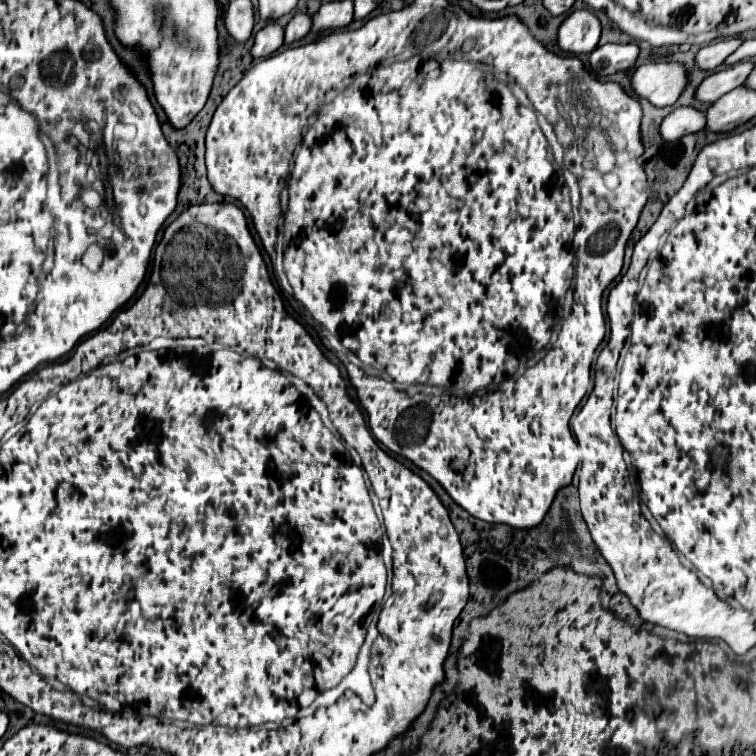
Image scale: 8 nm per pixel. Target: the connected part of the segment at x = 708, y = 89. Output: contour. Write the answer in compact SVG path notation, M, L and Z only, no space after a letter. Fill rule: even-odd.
M739 62L739 64L731 66L731 68L723 68L723 70L719 70L719 72L709 74L709 76L697 86L693 98L695 98L697 102L703 102L703 104L715 102L715 100L721 98L723 94L739 88L739 86L745 82L745 78L747 78L747 74L751 72L751 68L753 68L753 62Z

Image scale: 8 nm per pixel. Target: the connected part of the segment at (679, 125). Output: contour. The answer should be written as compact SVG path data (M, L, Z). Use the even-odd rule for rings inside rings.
M677 108L673 110L659 126L659 134L663 136L663 140L667 142L675 142L681 136L687 136L691 132L699 132L703 130L705 118L701 110L695 108Z

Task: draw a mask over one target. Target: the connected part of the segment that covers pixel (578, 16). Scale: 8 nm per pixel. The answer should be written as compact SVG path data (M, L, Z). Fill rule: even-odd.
M575 10L559 26L557 42L569 54L589 54L601 36L601 24L589 10Z

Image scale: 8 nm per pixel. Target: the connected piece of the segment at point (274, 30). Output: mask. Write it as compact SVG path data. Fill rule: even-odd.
M269 22L263 30L255 34L255 42L251 48L253 58L267 58L273 52L277 52L283 44L283 28L275 22Z

